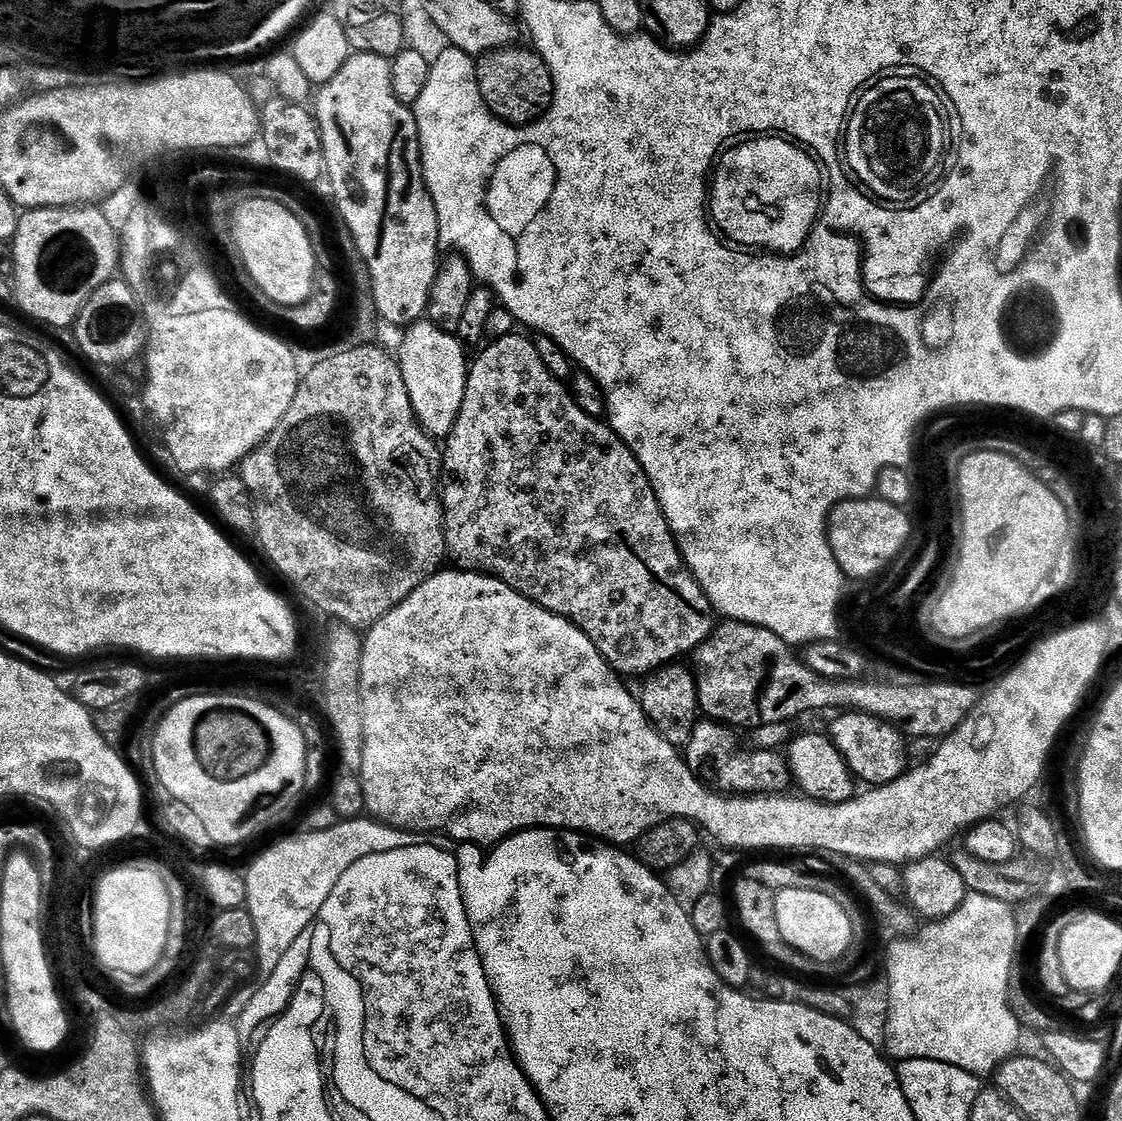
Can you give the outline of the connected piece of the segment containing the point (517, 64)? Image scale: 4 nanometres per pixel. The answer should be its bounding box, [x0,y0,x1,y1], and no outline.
[474,47,546,122]

